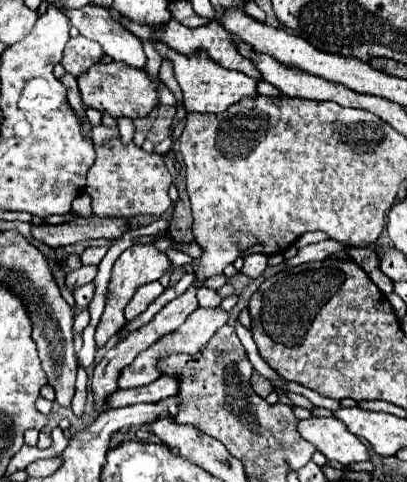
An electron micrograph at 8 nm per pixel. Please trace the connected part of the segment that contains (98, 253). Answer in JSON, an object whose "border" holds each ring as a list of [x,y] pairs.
{"border":[[[89,247],[89,249],[85,249],[81,261],[83,261],[83,265],[99,265],[99,261],[105,257],[105,253],[107,253],[107,249]]]}

